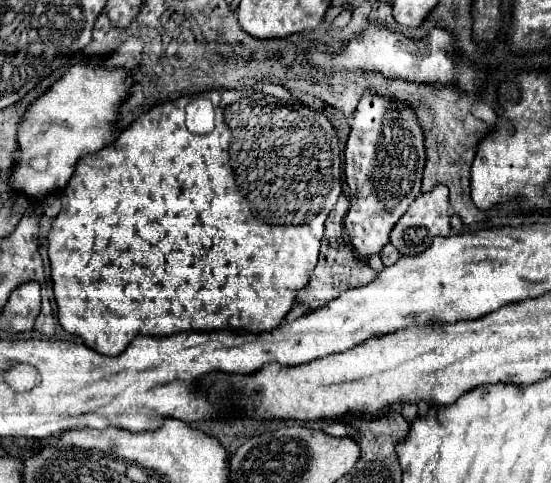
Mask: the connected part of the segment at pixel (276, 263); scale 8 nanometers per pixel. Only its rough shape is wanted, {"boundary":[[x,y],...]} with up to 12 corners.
{"boundary":[[183,95],[79,159],[61,327],[275,329],[341,195],[323,113]]}

